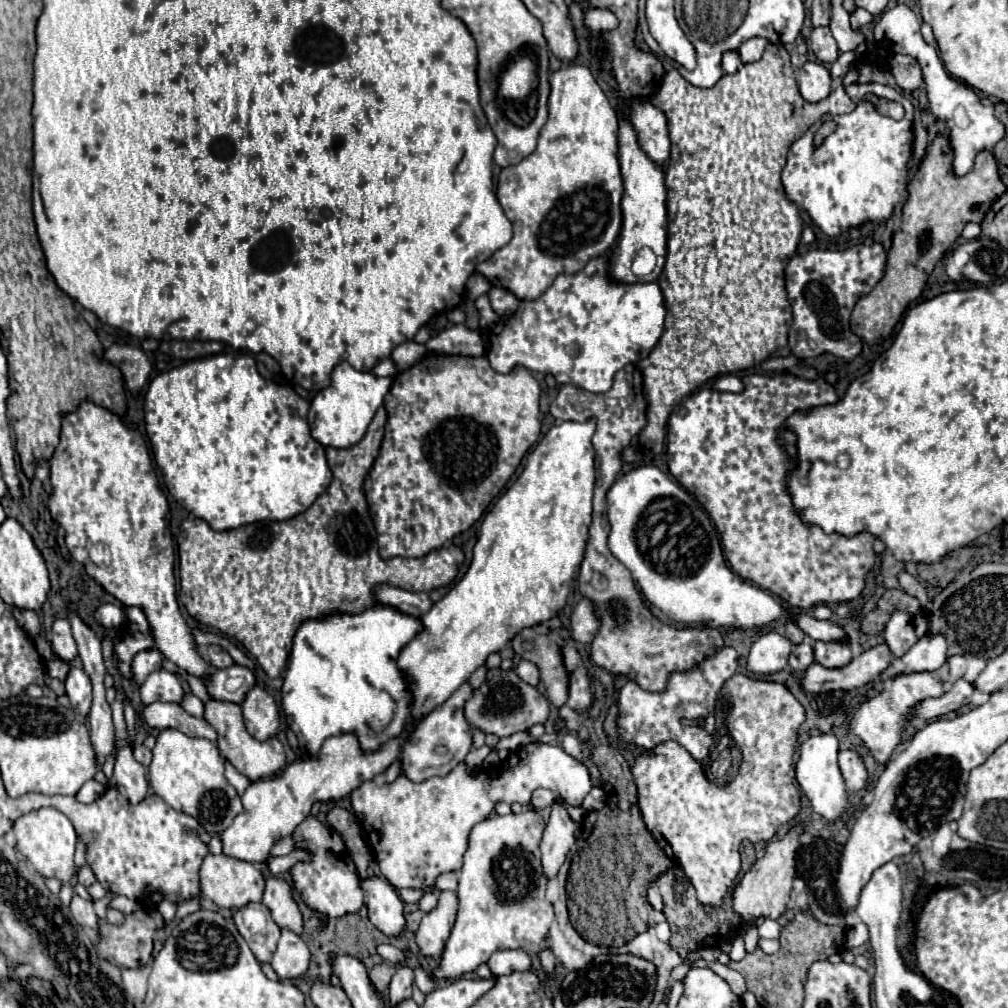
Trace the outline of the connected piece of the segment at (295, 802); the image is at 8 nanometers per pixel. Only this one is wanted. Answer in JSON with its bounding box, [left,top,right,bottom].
[221,722,413,862]

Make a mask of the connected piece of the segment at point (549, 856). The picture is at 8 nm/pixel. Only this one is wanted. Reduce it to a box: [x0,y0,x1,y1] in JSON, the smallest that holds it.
[541,804,575,880]

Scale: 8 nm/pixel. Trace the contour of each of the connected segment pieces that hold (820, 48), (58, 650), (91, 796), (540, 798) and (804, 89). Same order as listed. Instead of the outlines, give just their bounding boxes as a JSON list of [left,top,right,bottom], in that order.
[[811,26,839,64],[51,618,77,662],[77,780,105,804],[531,788,555,810],[799,62,831,102]]

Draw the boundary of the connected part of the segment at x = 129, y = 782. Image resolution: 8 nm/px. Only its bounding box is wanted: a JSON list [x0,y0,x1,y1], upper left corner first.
[111,744,149,804]

